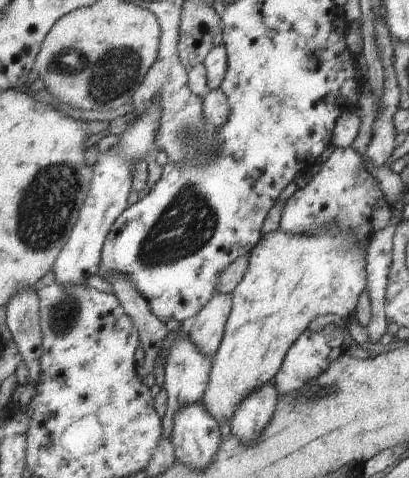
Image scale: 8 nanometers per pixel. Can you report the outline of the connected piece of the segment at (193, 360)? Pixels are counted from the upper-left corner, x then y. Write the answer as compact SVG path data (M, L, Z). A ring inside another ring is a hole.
M181 334L181 336L182 337L178 337L178 339L172 343L172 347L168 349L166 366L164 367L165 382L163 388L167 391L168 399L165 415L161 419L161 428L164 437L168 437L168 439L172 439L174 413L176 413L180 407L194 405L194 403L200 403L203 400L212 367L212 357L202 355L202 353L198 351L198 347L190 341L188 335Z

